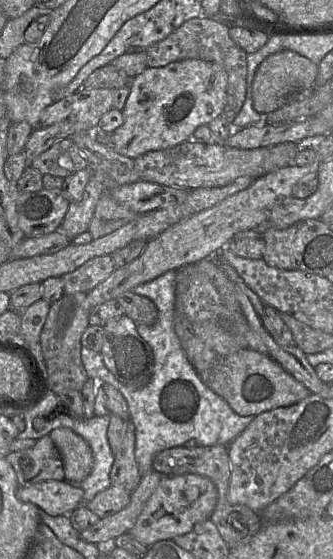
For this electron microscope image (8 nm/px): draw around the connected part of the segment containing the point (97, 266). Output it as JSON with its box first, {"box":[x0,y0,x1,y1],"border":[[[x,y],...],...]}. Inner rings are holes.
{"box":[64,255,116,293],"border":[[[112,255],[94,257],[73,272],[64,274],[64,293],[88,293],[99,283],[107,279],[116,269]]]}

